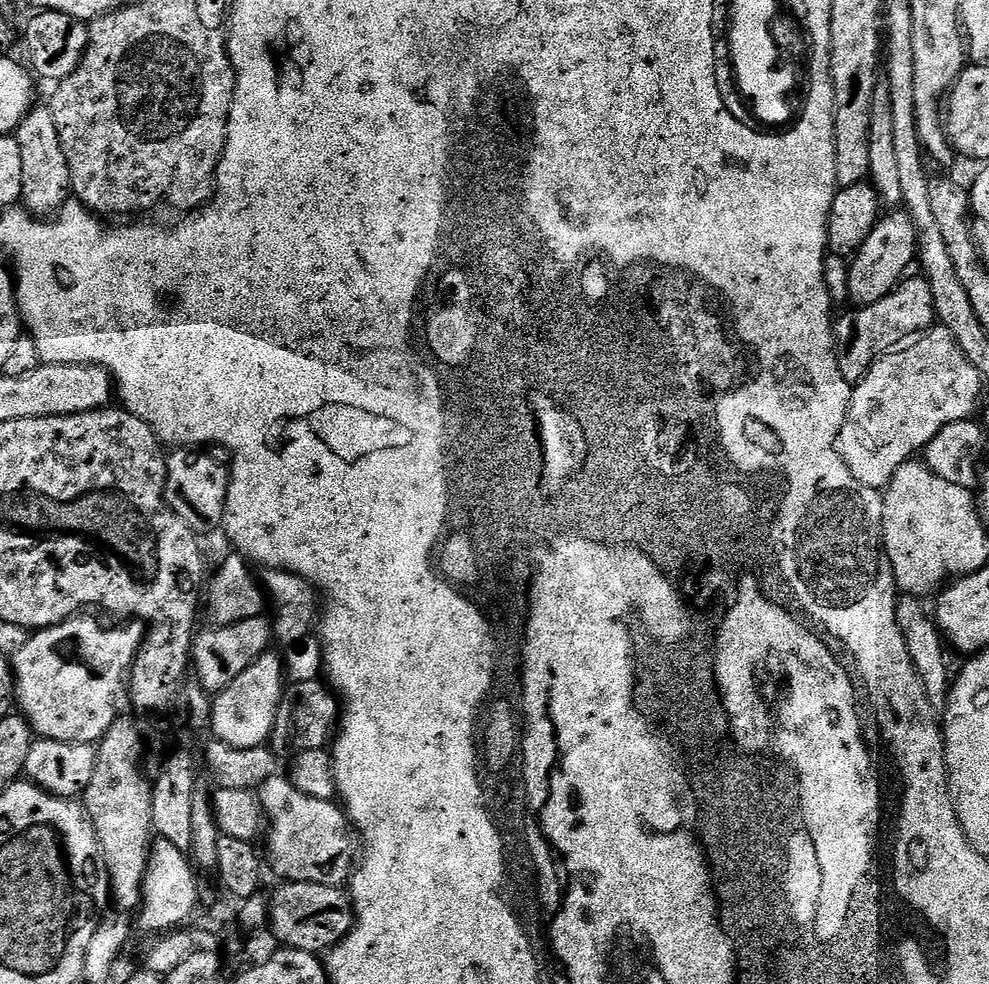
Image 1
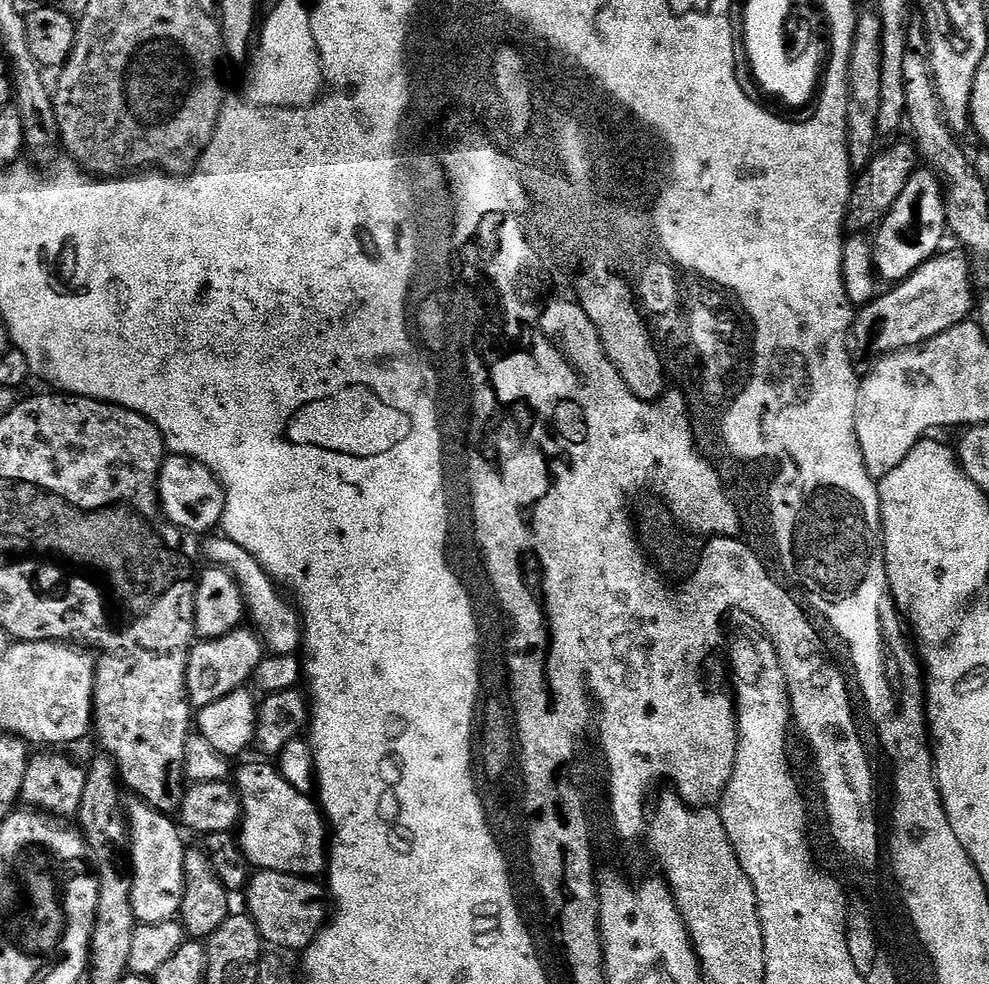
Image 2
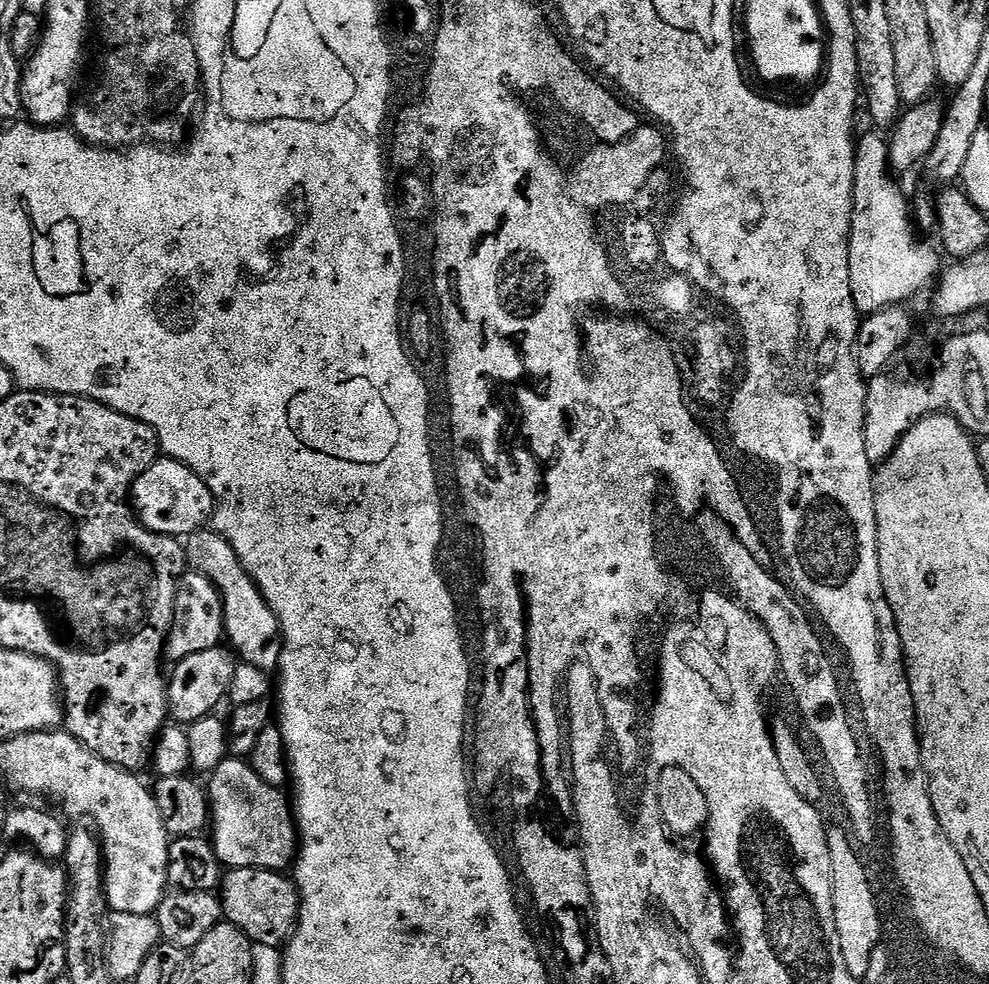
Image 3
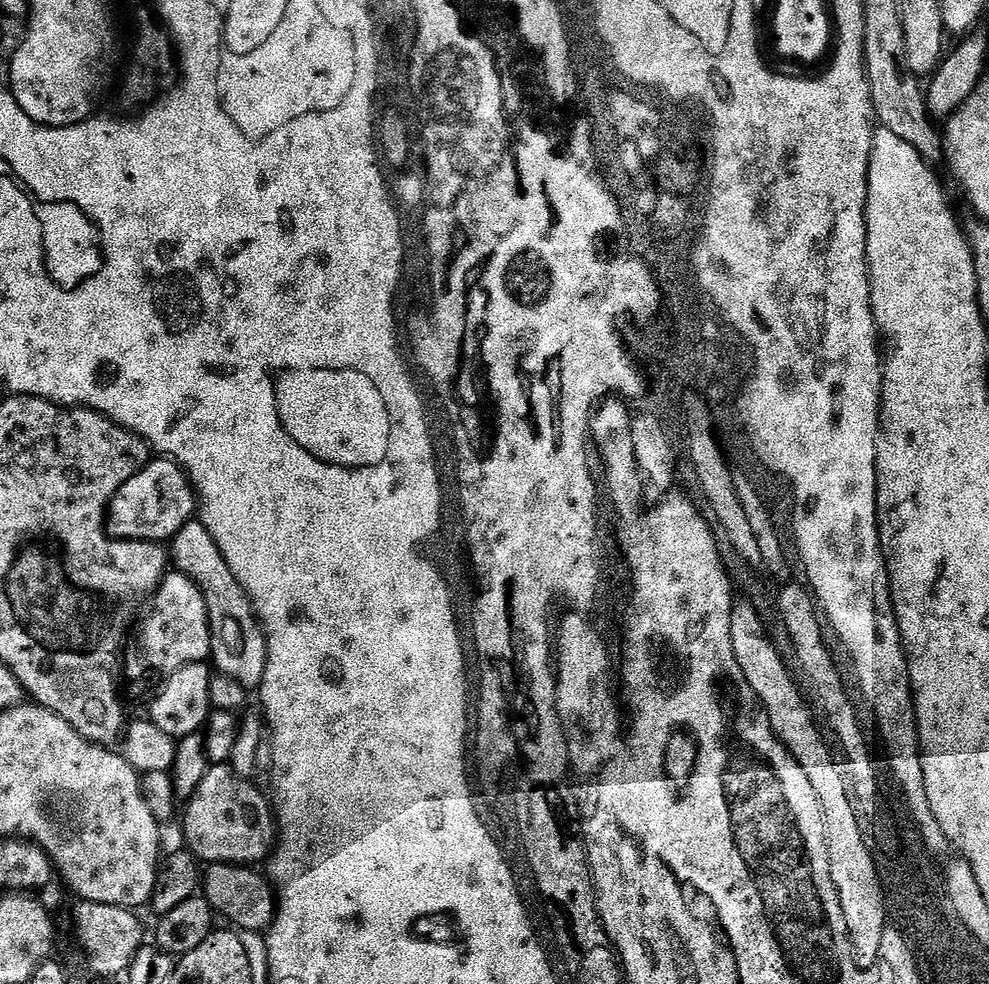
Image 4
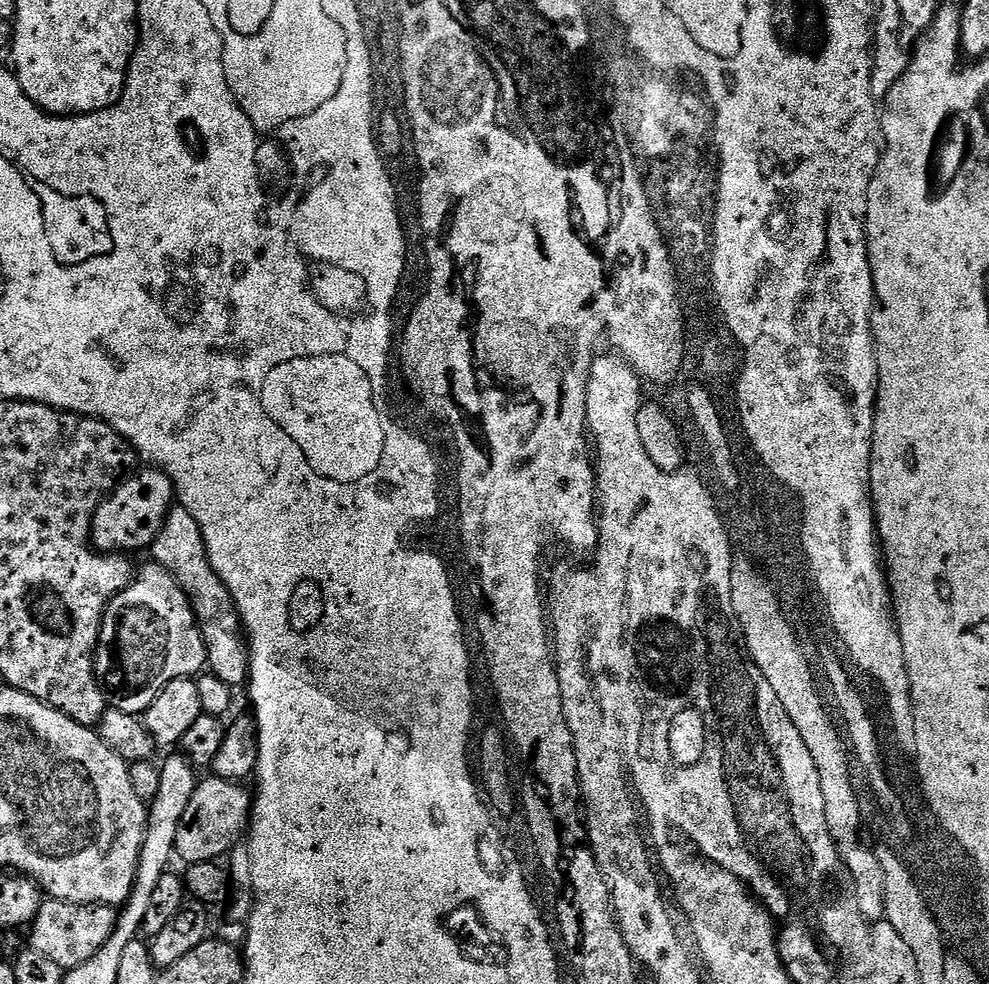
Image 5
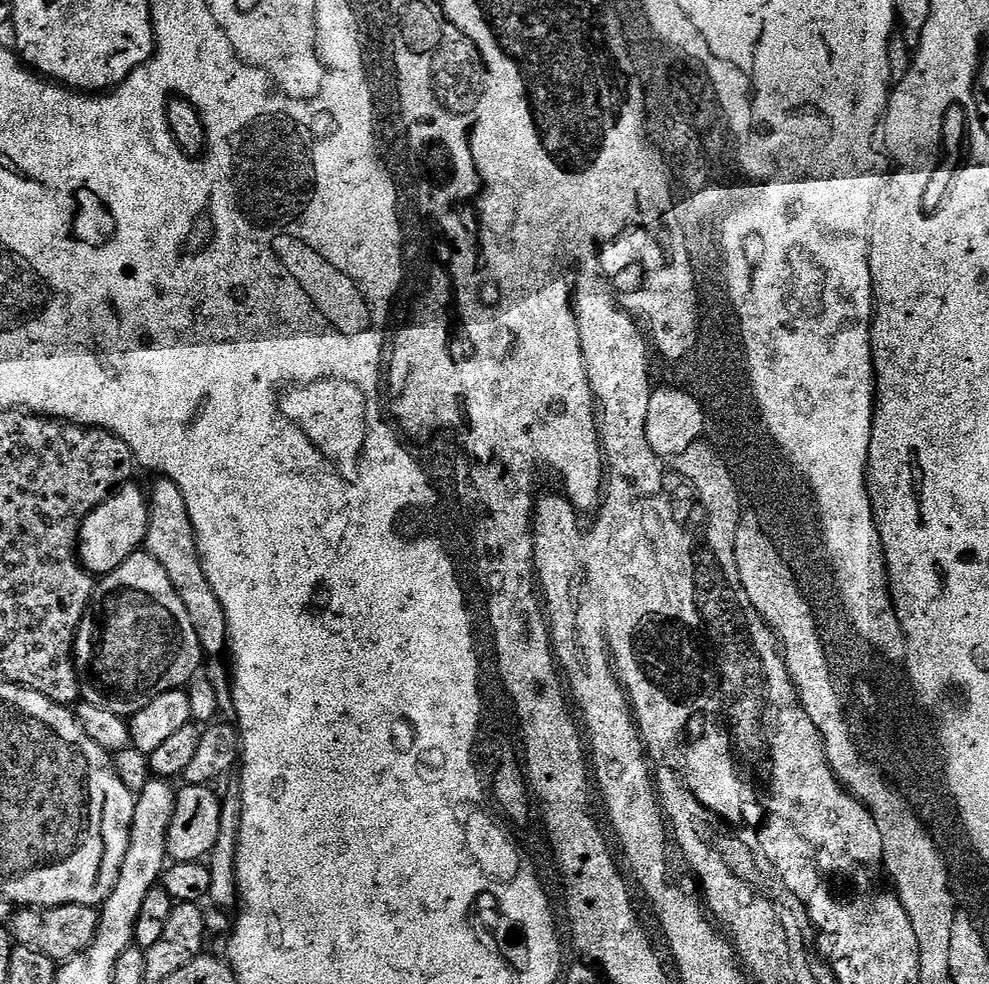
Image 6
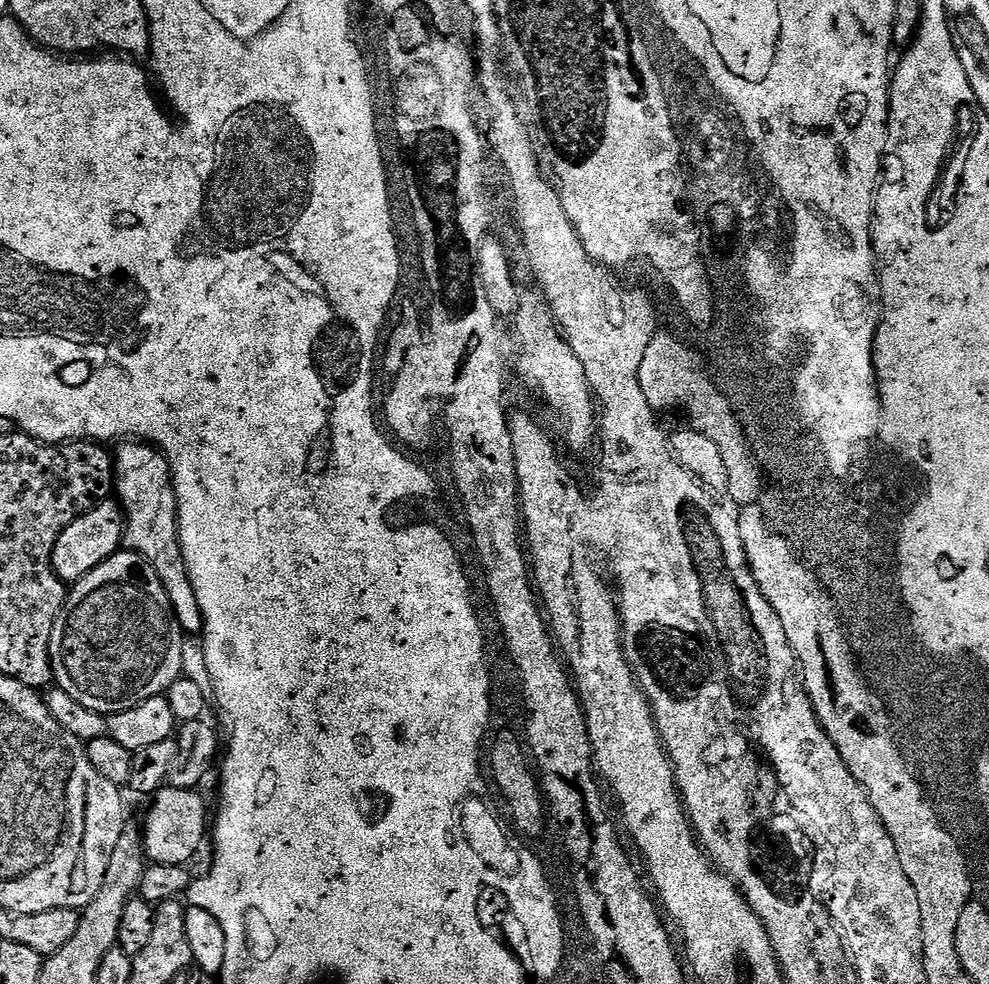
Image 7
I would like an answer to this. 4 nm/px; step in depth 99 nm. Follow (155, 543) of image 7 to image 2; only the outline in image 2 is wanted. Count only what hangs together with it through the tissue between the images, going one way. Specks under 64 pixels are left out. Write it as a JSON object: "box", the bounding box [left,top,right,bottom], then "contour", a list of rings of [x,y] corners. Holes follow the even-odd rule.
{"box":[202,534,304,656],"contour":[[[208,534],[202,540],[202,556],[205,561],[208,560],[209,565],[226,570],[232,575],[234,582],[238,582],[244,599],[247,619],[249,621],[252,619],[251,627],[260,637],[260,643],[271,655],[291,656],[301,651],[304,638],[302,617],[295,603],[285,595],[281,585],[266,574],[266,570],[254,558],[254,554],[242,550],[238,542],[230,542],[228,536]]]}

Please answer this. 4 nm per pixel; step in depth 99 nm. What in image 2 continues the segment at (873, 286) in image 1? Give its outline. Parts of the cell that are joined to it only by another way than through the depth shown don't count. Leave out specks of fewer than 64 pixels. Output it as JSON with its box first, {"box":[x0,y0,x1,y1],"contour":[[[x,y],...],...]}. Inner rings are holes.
{"box":[871,167,947,282],"contour":[[[921,167],[912,173],[902,194],[898,194],[898,202],[894,202],[892,209],[885,212],[884,219],[875,229],[876,240],[871,241],[875,275],[881,281],[899,282],[914,274],[918,266],[922,266],[941,251],[940,243],[943,242],[944,236],[946,237],[947,226],[944,189],[940,177],[931,168]]]}

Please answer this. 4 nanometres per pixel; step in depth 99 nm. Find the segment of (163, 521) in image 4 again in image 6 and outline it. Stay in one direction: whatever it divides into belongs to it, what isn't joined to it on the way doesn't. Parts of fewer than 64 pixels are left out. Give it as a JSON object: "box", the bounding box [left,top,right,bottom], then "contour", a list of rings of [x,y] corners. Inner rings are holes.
{"box":[78,482,149,577],"contour":[[[136,482],[121,484],[108,499],[103,500],[98,507],[87,516],[80,527],[80,538],[78,541],[78,559],[81,568],[86,569],[93,577],[109,576],[126,558],[130,558],[135,552],[144,548],[144,539],[148,533],[148,497],[149,493],[144,492],[136,485]]]}

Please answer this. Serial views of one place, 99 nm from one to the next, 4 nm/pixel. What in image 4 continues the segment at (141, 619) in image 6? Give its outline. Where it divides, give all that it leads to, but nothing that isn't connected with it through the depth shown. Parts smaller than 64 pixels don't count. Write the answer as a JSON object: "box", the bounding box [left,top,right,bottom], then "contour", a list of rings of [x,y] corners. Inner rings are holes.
{"box":[122,570,212,688],"contour":[[[172,570],[165,575],[160,589],[150,601],[152,613],[144,620],[144,625],[140,628],[140,633],[136,637],[133,635],[127,641],[122,652],[122,676],[129,680],[136,688],[148,688],[153,685],[159,686],[168,677],[175,674],[180,668],[188,664],[203,664],[212,655],[212,631],[208,625],[208,611],[206,602],[202,598],[202,590],[186,574]]]}

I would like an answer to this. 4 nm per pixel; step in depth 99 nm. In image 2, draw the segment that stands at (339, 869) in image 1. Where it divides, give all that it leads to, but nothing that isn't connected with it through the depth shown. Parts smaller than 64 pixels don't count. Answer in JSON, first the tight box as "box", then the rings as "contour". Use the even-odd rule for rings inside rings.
{"box":[234,759,330,877],"contour":[[[255,759],[234,772],[234,787],[240,793],[242,813],[238,839],[244,857],[253,869],[261,872],[319,877],[328,867],[330,851],[330,828],[319,803],[309,793],[290,786],[275,763]]]}

